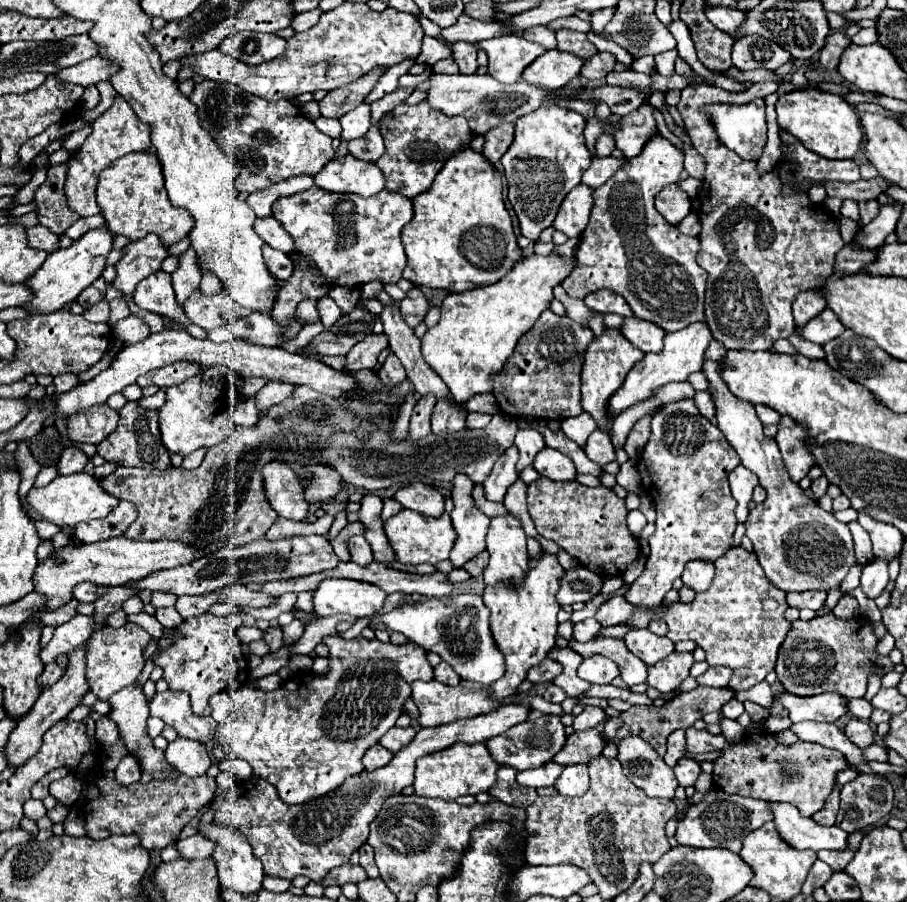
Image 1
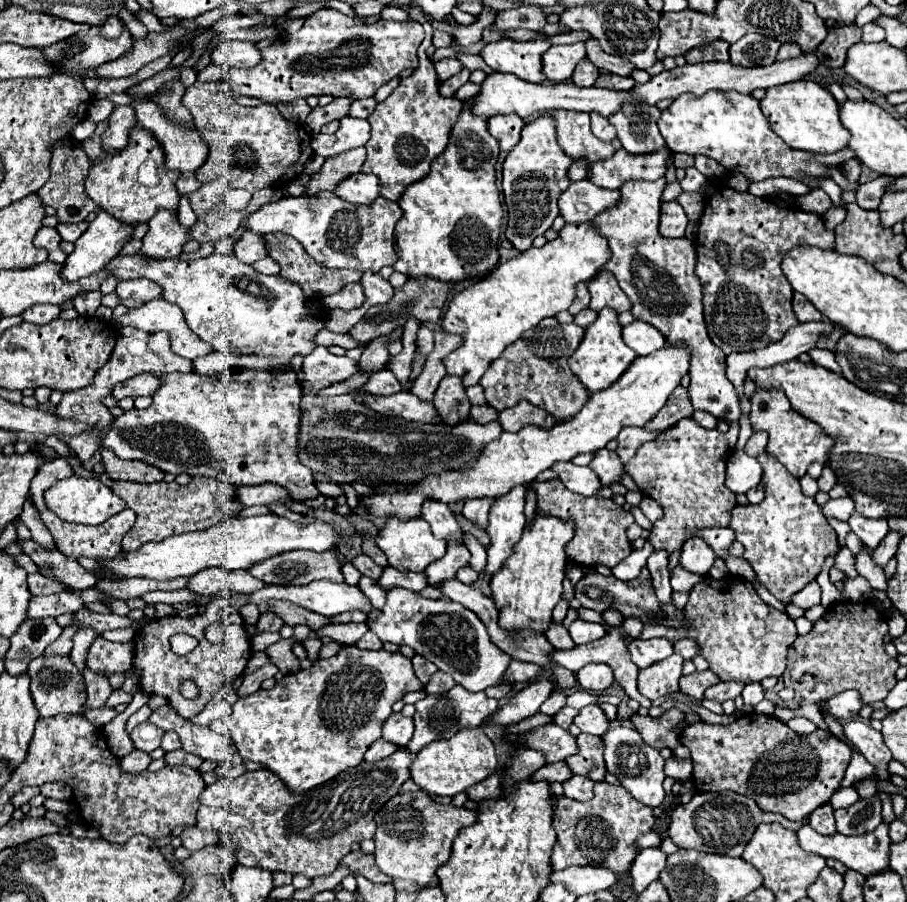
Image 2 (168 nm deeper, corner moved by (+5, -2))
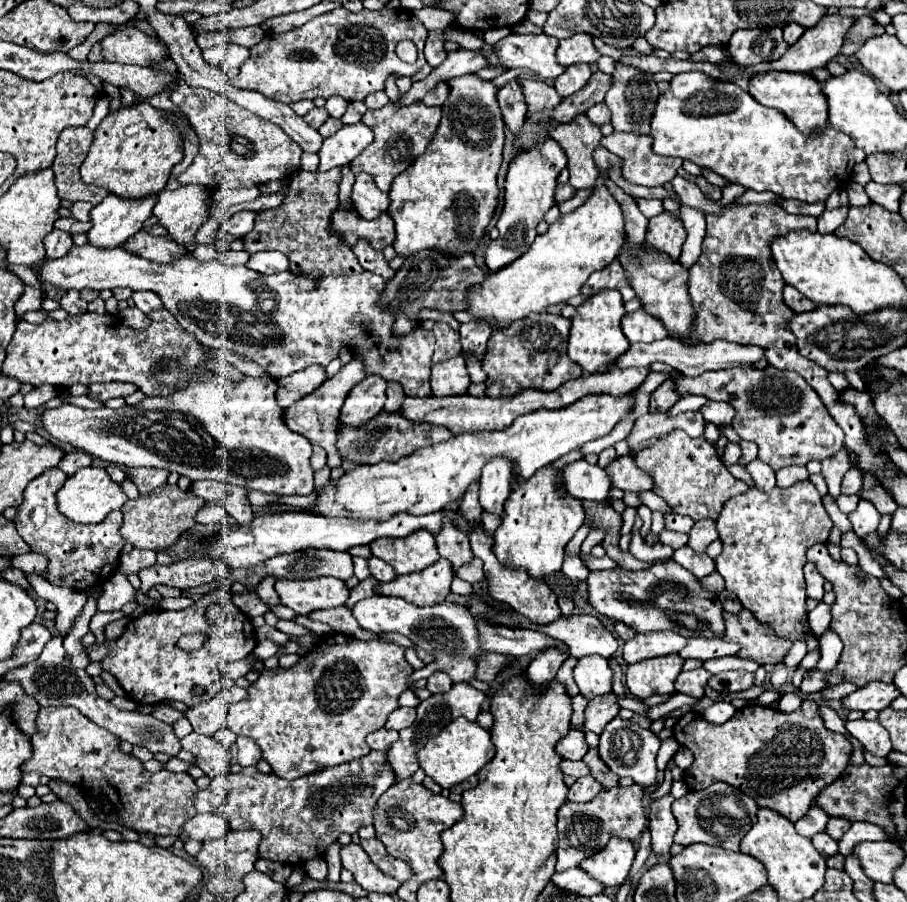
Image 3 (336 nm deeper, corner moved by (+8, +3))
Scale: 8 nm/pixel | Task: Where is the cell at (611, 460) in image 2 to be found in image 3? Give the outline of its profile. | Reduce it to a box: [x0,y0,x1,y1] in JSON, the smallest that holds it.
[604,457,652,491]

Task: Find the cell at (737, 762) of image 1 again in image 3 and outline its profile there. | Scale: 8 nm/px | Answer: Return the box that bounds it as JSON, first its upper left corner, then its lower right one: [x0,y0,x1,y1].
[672,701,852,823]

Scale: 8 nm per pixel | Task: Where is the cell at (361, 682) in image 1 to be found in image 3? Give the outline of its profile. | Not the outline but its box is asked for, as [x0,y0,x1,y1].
[226,635,414,779]

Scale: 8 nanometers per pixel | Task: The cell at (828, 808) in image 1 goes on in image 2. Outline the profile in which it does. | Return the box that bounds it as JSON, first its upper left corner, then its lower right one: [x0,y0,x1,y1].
[809,804,837,836]

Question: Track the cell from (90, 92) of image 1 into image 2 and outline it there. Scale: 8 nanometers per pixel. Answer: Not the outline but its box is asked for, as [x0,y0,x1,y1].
[43,26,133,70]

